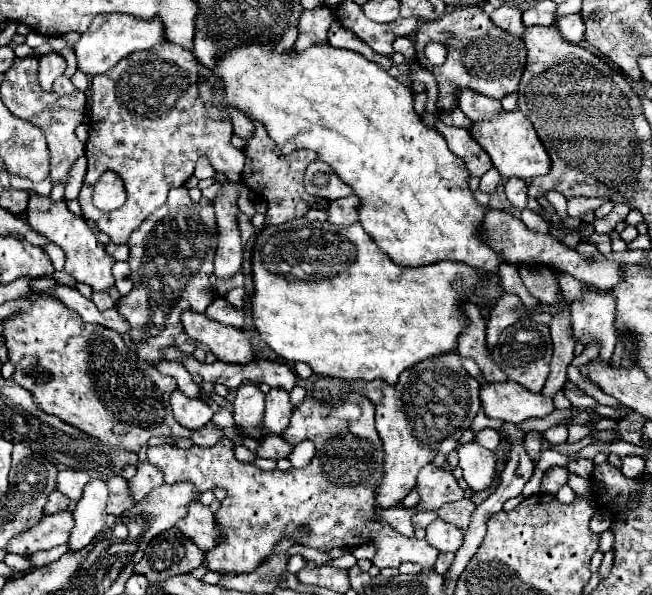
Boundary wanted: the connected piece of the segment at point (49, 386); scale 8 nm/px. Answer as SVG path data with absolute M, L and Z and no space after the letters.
M43 294L27 312L5 320L3 336L15 364L13 380L33 394L43 412L59 416L113 448L135 454L151 436L183 438L181 424L175 422L169 408L169 396L177 382L139 360L115 330L85 324L79 314Z

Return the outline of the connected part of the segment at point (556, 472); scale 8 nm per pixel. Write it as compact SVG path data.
M549 468L545 474L543 474L543 482L541 482L541 492L543 494L557 494L565 484L567 484L567 476L569 476L569 470L567 468Z

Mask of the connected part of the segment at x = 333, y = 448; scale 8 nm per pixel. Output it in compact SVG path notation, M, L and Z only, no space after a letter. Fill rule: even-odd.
M349 394L345 400L337 402L335 406L329 406L325 402L315 402L313 396L307 396L297 408L293 408L291 422L287 430L281 434L291 444L299 444L303 440L311 440L315 444L315 456L305 468L291 468L281 471L278 469L264 471L253 464L243 464L233 456L233 442L229 438L221 438L211 448L191 446L187 450L177 446L155 446L147 448L147 460L161 468L163 478L167 484L193 480L197 492L205 492L209 488L223 488L227 492L227 498L221 502L219 512L215 514L217 524L221 526L225 540L207 552L205 566L217 572L235 572L235 574L247 574L253 572L273 550L273 546L283 538L291 536L303 546L313 546L321 552L327 552L331 548L351 548L361 544L373 544L375 556L373 564L377 568L399 568L401 562L417 562L423 566L423 572L431 572L433 564L437 560L437 550L429 546L425 540L407 538L399 534L395 528L391 528L381 516L377 508L377 500L373 498L373 488L381 484L381 472L383 472L383 446L381 438L375 430L375 406L363 396L363 394Z

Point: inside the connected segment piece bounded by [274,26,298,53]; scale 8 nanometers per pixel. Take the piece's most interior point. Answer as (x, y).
(290, 35)

